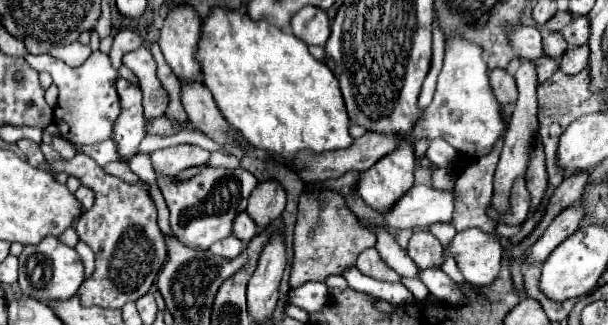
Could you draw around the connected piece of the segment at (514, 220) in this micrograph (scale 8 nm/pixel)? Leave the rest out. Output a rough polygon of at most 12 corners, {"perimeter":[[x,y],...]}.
{"perimeter":[[524,180],[512,188],[512,210],[506,222],[520,226],[530,208],[530,194]]}

